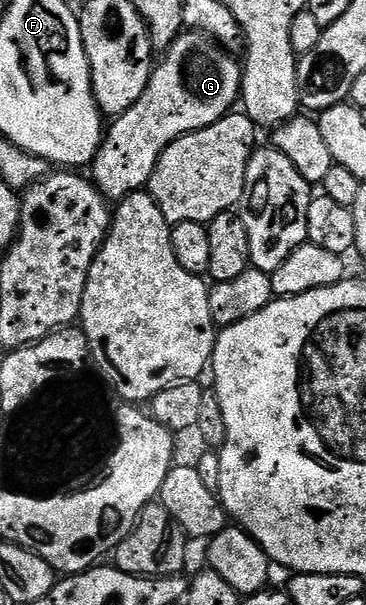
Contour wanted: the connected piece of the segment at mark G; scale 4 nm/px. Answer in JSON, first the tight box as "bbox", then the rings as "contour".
{"bbox":[90,30,244,201],"contour":[[[185,30],[184,34],[178,37],[178,41],[174,41],[172,48],[163,52],[161,59],[164,60],[161,63],[159,60],[153,66],[152,76],[142,97],[138,97],[138,101],[134,101],[134,105],[130,105],[126,113],[115,116],[111,120],[98,153],[90,164],[90,178],[105,199],[119,201],[125,199],[130,193],[145,190],[158,165],[158,157],[162,157],[164,150],[173,141],[214,125],[235,108],[232,106],[237,106],[244,72],[241,60],[235,59],[232,54],[231,50],[221,47],[211,36],[204,35],[201,31],[190,30]]]}

